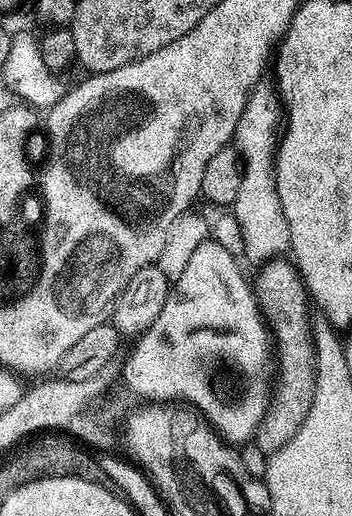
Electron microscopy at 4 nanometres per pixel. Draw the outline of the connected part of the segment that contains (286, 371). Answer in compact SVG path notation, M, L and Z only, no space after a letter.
M268 263L254 277L254 292L260 303L261 312L270 324L275 346L278 348L278 365L280 361L280 379L276 383L276 391L272 402L267 402L261 412L260 425L254 434L256 449L263 455L271 455L282 451L294 435L298 435L298 427L302 427L302 419L312 406L314 399L314 383L316 382L316 348L312 342L312 324L308 317L309 306L306 293L302 288L300 274L295 264Z

